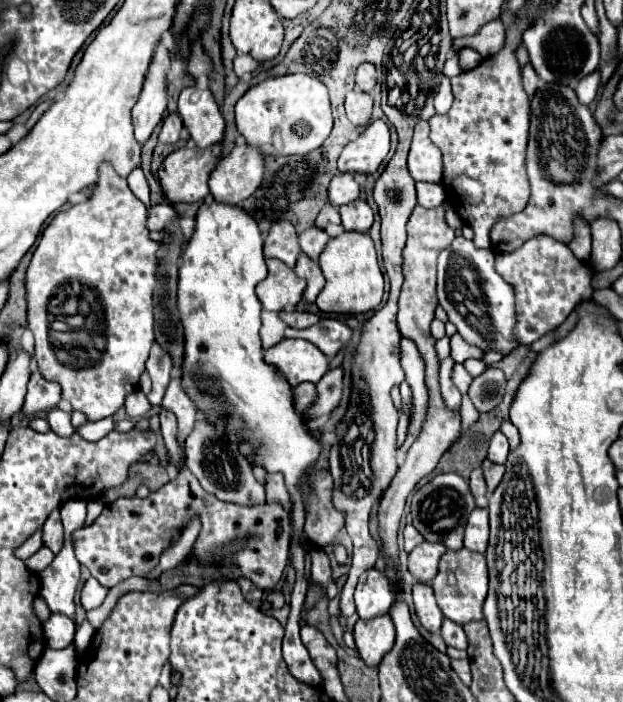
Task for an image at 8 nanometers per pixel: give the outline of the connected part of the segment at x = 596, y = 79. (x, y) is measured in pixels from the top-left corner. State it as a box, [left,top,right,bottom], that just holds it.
[574,70,600,106]

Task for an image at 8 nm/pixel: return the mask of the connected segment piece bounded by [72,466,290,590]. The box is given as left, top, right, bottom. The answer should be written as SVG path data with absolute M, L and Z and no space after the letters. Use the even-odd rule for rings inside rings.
M184 466L174 480L170 480L160 490L152 492L148 498L118 498L112 504L106 504L98 520L88 526L72 532L72 542L76 558L84 564L90 574L106 588L116 586L118 582L130 576L146 576L156 564L160 554L170 548L190 524L194 516L200 516L202 530L194 544L196 554L206 562L210 552L222 548L232 540L242 540L246 546L240 552L234 552L230 558L224 558L224 564L236 564L242 570L244 578L250 578L258 588L272 590L288 564L288 512L278 502L264 502L262 506L240 506L232 502L222 502L216 496L202 490L200 482ZM254 532L256 538L250 540L244 534Z

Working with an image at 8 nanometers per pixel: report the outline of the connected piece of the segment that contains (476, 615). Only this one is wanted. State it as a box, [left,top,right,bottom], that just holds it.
[430,548,488,624]

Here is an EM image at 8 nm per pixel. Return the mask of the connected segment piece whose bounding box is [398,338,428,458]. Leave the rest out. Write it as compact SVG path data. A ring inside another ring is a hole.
M402 338L402 368L406 372L406 382L410 384L414 392L414 414L412 414L412 422L408 428L408 438L404 446L398 450L400 458L406 456L406 450L418 438L420 426L426 416L426 402L428 402L428 390L424 386L424 360L416 352L416 344L410 342L408 338Z

